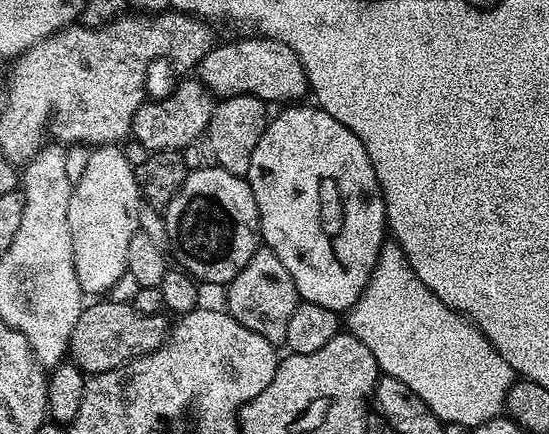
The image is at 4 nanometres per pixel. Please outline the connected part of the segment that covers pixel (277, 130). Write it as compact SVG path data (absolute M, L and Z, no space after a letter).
M306 104L287 105L267 121L244 177L256 200L261 241L288 268L299 299L335 312L347 312L370 283L387 241L386 205L364 144L336 116L328 116L314 104L302 105Z

